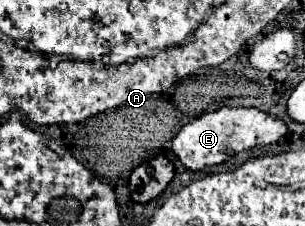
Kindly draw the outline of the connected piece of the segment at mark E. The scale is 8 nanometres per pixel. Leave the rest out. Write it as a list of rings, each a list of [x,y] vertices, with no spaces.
[[[221,107],[211,113],[203,113],[201,117],[187,123],[173,139],[173,153],[177,159],[191,171],[199,171],[207,165],[219,165],[235,153],[253,149],[257,145],[269,145],[279,141],[287,133],[287,125],[281,119],[275,119],[259,109],[245,107]]]

